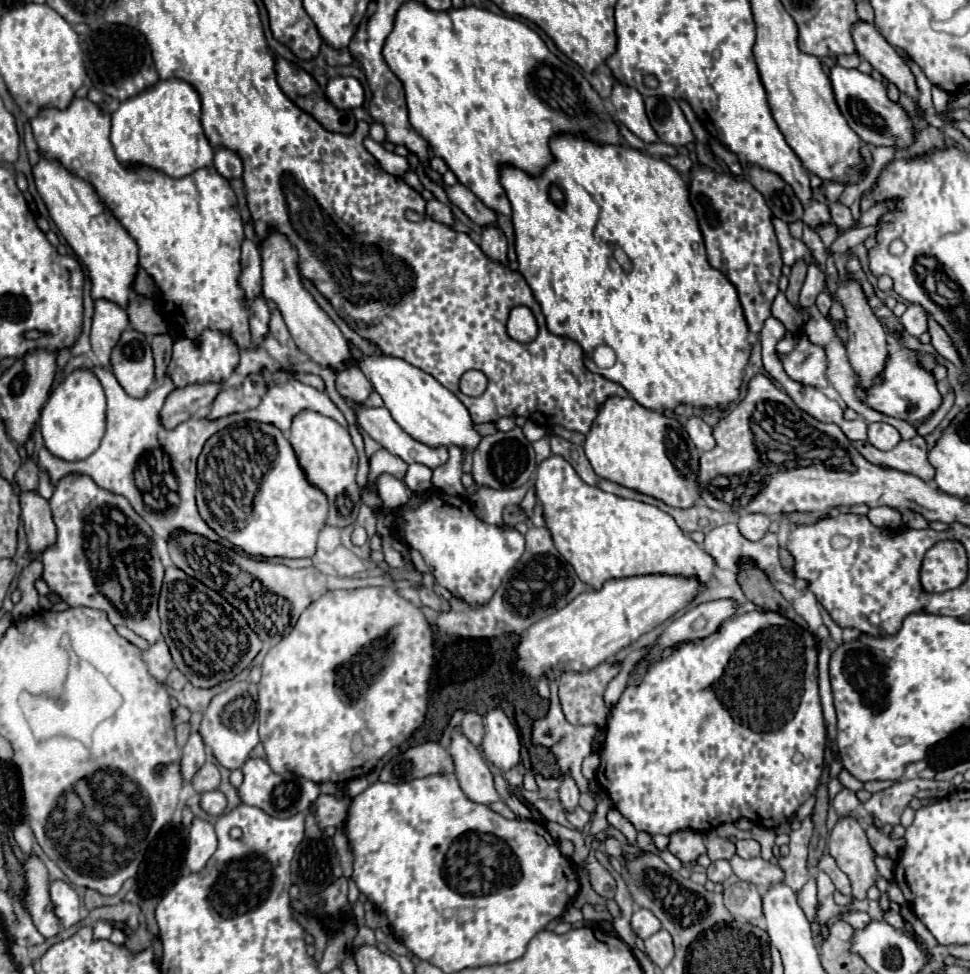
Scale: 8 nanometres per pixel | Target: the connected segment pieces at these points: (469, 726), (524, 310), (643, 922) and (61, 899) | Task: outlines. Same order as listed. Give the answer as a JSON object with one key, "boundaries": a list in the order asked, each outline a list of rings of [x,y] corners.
{"boundaries":[[[[466,713],[464,719],[462,719],[460,729],[462,729],[462,733],[466,735],[466,739],[468,739],[474,747],[480,747],[482,737],[484,737],[484,725],[482,725],[482,717],[480,717],[480,715],[476,715],[476,713]]],[[[516,305],[508,317],[508,335],[520,343],[530,343],[538,333],[536,319],[526,305]]],[[[638,909],[638,911],[634,911],[634,915],[630,919],[630,927],[632,927],[634,935],[638,935],[640,939],[648,939],[656,931],[660,931],[662,925],[660,925],[660,921],[650,911]]],[[[52,881],[50,883],[50,897],[54,903],[54,913],[60,917],[64,927],[70,927],[80,921],[80,901],[72,885],[66,881]]]]}

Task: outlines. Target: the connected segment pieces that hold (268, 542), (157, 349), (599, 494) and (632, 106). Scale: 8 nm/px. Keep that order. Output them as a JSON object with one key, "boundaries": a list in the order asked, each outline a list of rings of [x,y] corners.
{"boundaries":[[[[258,421],[234,423],[206,441],[198,459],[196,503],[200,517],[222,539],[228,539],[234,547],[242,549],[248,555],[266,557],[266,559],[312,557],[316,551],[318,533],[326,525],[326,517],[328,517],[326,495],[306,481],[304,471],[294,455],[294,449],[286,441],[282,431]]],[[[168,333],[152,337],[152,351],[154,351],[154,361],[156,361],[156,379],[162,379],[166,375],[166,367],[168,367],[170,357],[172,357],[172,343],[174,343],[174,339]]],[[[558,455],[540,463],[536,493],[538,501],[544,503],[546,523],[556,549],[568,559],[580,579],[596,591],[610,579],[650,573],[694,577],[700,585],[708,585],[714,579],[716,561],[684,535],[670,515],[654,505],[622,499],[586,485]]],[[[616,83],[614,91],[612,91],[612,103],[616,107],[616,117],[624,127],[628,127],[644,143],[656,143],[658,141],[658,135],[646,117],[644,99],[634,87]]]]}

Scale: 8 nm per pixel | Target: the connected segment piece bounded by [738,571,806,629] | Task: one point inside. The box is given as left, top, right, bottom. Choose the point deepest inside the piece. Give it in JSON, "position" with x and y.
{"position":[758,590]}

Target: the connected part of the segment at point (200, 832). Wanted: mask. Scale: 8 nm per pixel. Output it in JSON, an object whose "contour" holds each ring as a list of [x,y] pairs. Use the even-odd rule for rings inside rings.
{"contour":[[[194,819],[190,827],[190,845],[186,855],[186,865],[192,873],[198,873],[206,867],[208,859],[216,851],[216,833],[208,821]]]}

